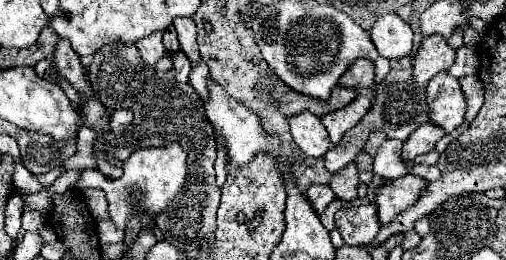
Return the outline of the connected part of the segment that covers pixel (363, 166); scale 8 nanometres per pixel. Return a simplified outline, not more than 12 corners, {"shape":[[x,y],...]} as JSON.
{"shape":[[360,152],[356,158],[360,182],[370,182],[372,156]]}

